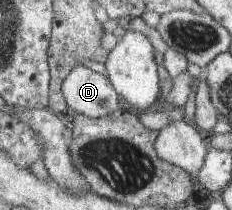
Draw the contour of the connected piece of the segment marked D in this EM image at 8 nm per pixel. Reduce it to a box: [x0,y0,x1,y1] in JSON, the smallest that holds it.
[62,66,120,119]

